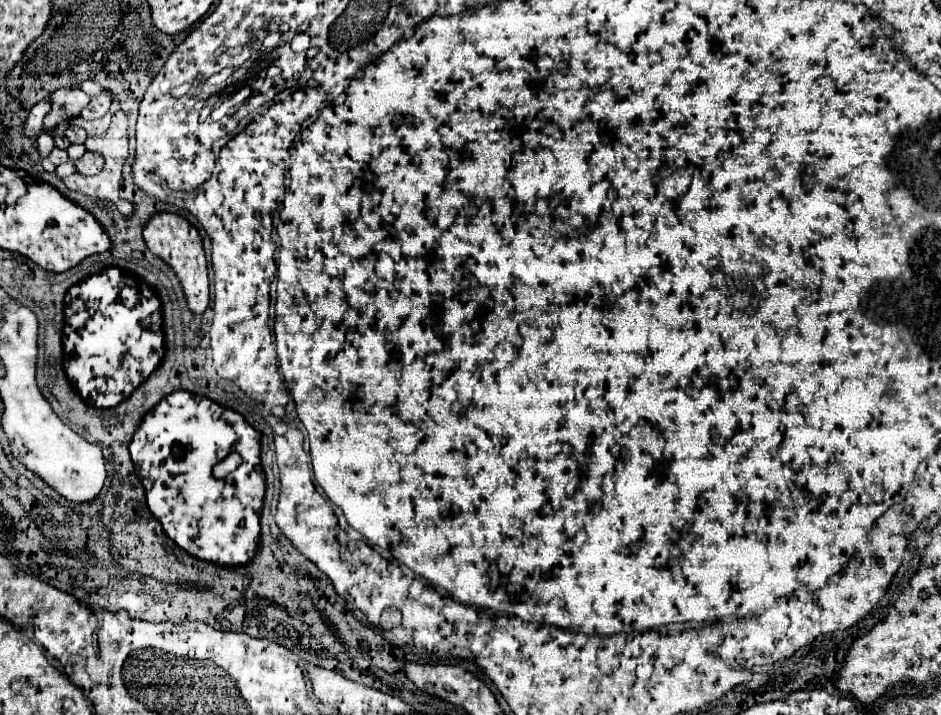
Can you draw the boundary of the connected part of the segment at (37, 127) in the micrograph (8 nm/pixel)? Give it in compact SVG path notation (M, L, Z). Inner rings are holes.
M40 100L38 104L34 104L32 110L30 110L30 114L28 114L28 118L26 118L24 124L22 124L22 136L36 140L36 138L42 134L44 118L46 118L48 112L50 112L50 102Z

